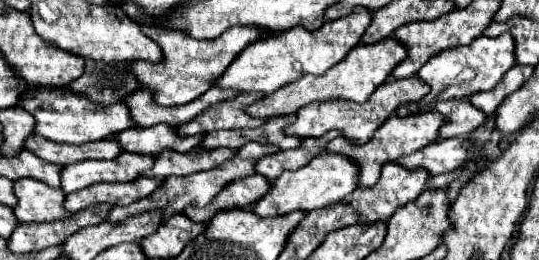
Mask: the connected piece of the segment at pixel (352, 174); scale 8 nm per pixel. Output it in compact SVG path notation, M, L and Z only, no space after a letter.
M319 154L315 156L307 166L301 166L299 170L285 170L279 178L271 182L269 192L251 204L251 212L257 216L281 216L289 214L293 210L317 210L335 206L339 200L343 200L349 192L357 188L357 166L349 158L341 154Z

